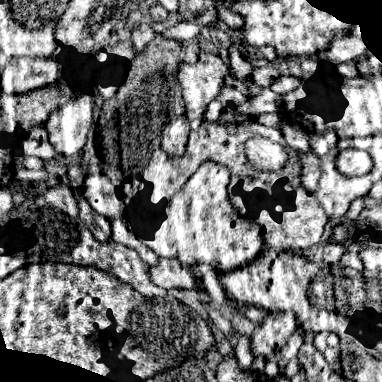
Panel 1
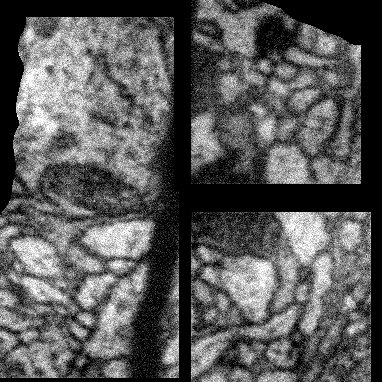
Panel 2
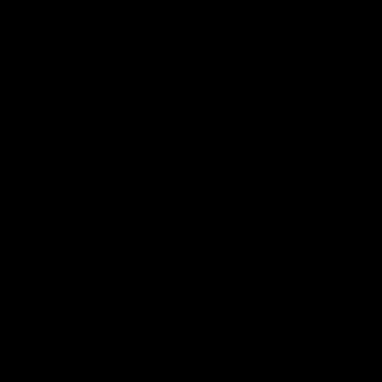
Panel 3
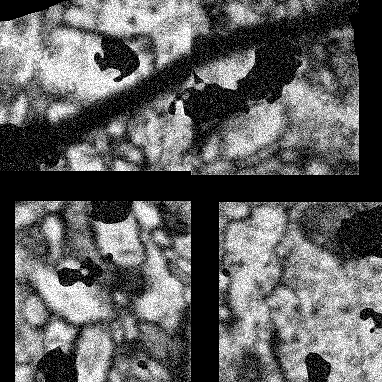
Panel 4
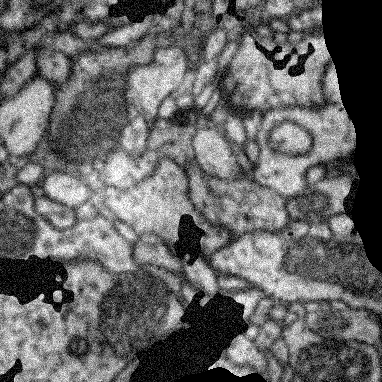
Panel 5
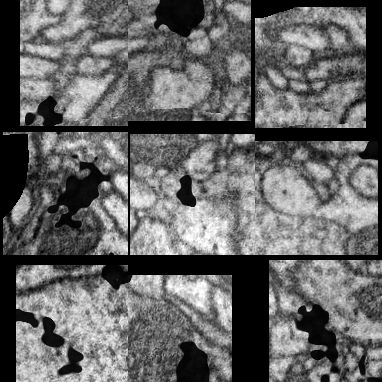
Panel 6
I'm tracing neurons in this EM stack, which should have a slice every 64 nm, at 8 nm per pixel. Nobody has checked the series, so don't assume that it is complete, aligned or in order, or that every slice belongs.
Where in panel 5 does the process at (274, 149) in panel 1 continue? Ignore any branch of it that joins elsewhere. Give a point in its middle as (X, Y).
(214, 155)

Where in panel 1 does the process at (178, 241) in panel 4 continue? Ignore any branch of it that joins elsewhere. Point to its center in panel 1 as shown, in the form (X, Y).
(175, 136)

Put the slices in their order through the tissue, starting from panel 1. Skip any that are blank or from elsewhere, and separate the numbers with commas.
1, 5, 6, 2, 4

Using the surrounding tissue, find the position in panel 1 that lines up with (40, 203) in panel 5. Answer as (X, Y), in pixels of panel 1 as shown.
(83, 207)

